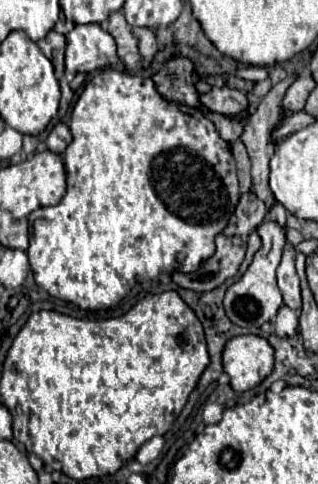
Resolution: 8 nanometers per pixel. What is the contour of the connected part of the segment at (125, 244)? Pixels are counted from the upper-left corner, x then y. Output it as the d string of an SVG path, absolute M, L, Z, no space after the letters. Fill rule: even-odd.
M104 68L96 78L92 78L84 86L70 116L70 132L74 140L64 152L68 190L64 198L60 200L60 204L38 208L28 218L30 220L30 248L26 250L26 254L30 258L30 266L32 266L34 280L38 286L42 286L50 296L72 302L80 306L82 310L104 310L104 308L116 306L128 294L128 290L142 278L148 278L158 272L172 272L172 270L194 272L208 256L212 256L214 238L228 224L228 218L232 216L240 200L240 188L238 188L238 178L236 178L236 160L230 152L230 146L226 140L220 138L216 126L202 114L202 110L166 102L156 92L156 86L150 78L144 80L140 76L118 72L114 68Z

